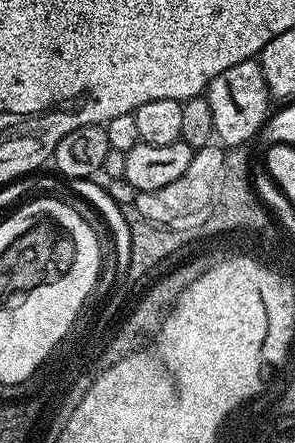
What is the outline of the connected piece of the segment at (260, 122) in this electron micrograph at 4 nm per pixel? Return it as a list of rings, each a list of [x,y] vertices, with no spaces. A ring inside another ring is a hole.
[[[256,58],[239,61],[239,65],[231,65],[231,69],[223,69],[219,77],[209,82],[207,98],[211,105],[213,134],[226,148],[248,144],[248,139],[256,140],[271,115],[269,86]]]

